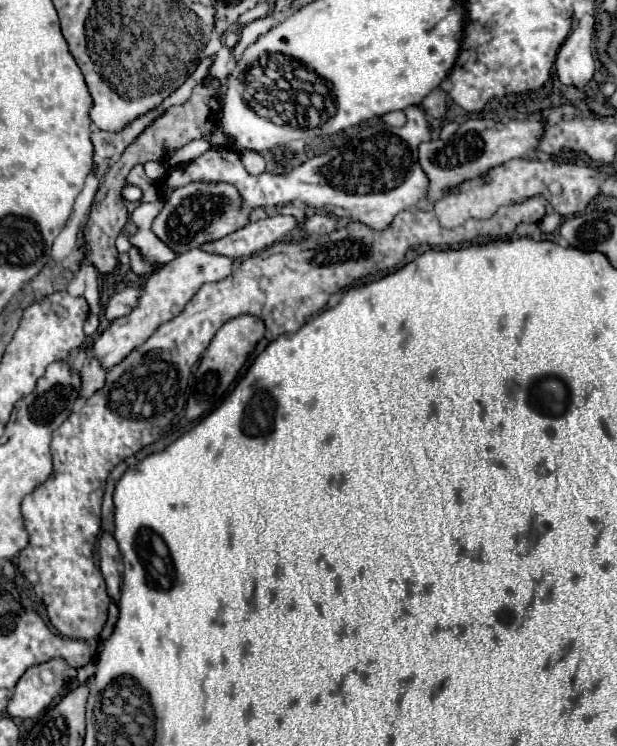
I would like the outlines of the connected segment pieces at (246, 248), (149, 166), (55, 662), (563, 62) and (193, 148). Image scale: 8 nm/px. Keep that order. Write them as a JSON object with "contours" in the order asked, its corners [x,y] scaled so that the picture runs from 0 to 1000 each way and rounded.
{"contours":[[[[439,290],[426,295],[404,298],[400,303],[368,314],[365,319],[335,324],[326,330],[326,335],[342,340],[358,340],[374,349],[397,346],[407,340],[417,340],[429,332],[436,332],[442,324],[455,322],[462,314],[468,314],[481,303],[475,290]]],[[[238,217],[235,220],[235,233],[245,239],[245,241],[261,241],[264,233],[267,233],[267,223],[261,217]]],[[[83,882],[79,887],[50,893],[28,914],[11,954],[21,962],[53,962],[73,952],[96,930],[109,909],[118,909],[122,898],[102,882]]],[[[948,19],[938,27],[938,35],[929,40],[925,48],[912,56],[903,80],[900,97],[909,113],[945,118],[961,107],[964,83],[958,75],[958,51],[961,51],[961,32],[964,24]]],[[[331,186],[313,188],[287,201],[274,213],[272,225],[284,225],[310,217],[342,198],[342,193]]]]}

